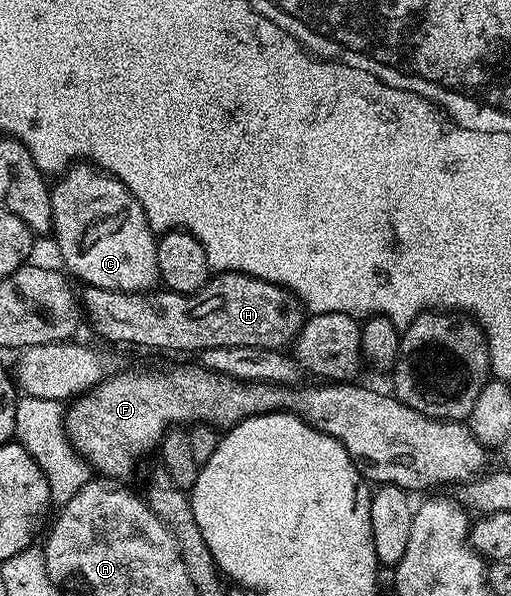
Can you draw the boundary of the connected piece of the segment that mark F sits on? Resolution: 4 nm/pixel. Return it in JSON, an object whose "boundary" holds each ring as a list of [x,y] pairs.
{"boundary":[[[202,364],[195,365],[179,365],[176,369],[167,369],[164,373],[126,373],[120,371],[114,377],[107,378],[101,384],[95,386],[94,389],[79,395],[74,398],[66,406],[65,416],[63,418],[63,426],[67,429],[67,438],[71,441],[71,445],[83,456],[84,461],[91,466],[92,470],[100,478],[103,479],[127,479],[131,472],[135,469],[135,460],[138,457],[143,457],[147,452],[158,450],[159,442],[163,440],[163,434],[172,427],[187,427],[192,423],[210,423],[220,430],[226,431],[232,425],[239,424],[240,421],[255,417],[258,413],[293,413],[300,417],[302,421],[307,421],[315,429],[320,429],[325,435],[329,435],[333,439],[337,439],[347,449],[349,454],[355,461],[355,466],[358,467],[363,480],[368,483],[374,483],[376,486],[381,485],[396,485],[408,491],[414,489],[429,489],[433,485],[447,485],[453,481],[454,483],[462,483],[471,480],[472,477],[478,477],[488,468],[487,453],[488,450],[479,442],[473,434],[471,434],[470,424],[462,421],[438,421],[432,417],[421,415],[417,411],[413,411],[409,407],[405,407],[393,395],[387,397],[383,393],[378,393],[375,389],[366,389],[360,383],[313,383],[317,385],[307,385],[308,383],[300,384],[298,387],[292,388],[290,385],[274,385],[273,383],[257,383],[256,381],[238,381],[232,377],[226,377],[220,373],[212,373],[210,369],[204,369]]]}

